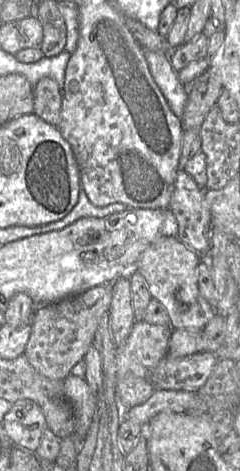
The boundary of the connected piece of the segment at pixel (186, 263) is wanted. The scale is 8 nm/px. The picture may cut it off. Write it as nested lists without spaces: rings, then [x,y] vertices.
[[[162,236],[152,243],[140,256],[133,269],[137,269],[146,280],[151,296],[158,300],[166,309],[170,326],[174,330],[186,329],[192,331],[202,331],[215,311],[209,301],[203,298],[198,287],[198,267],[201,256],[183,244],[175,236]]]

